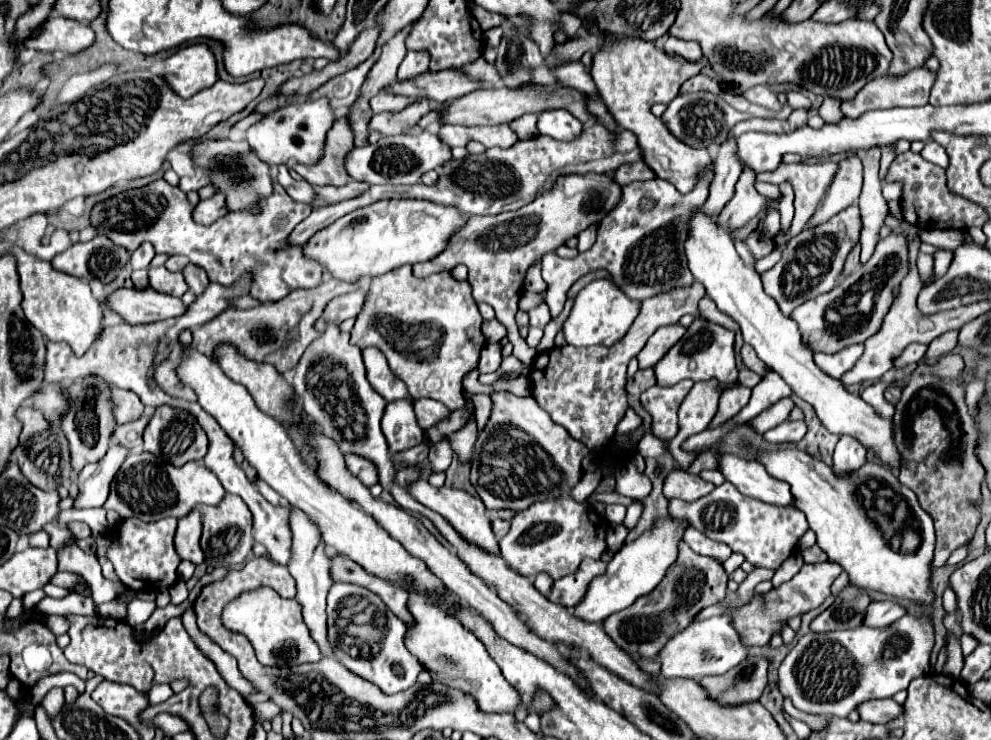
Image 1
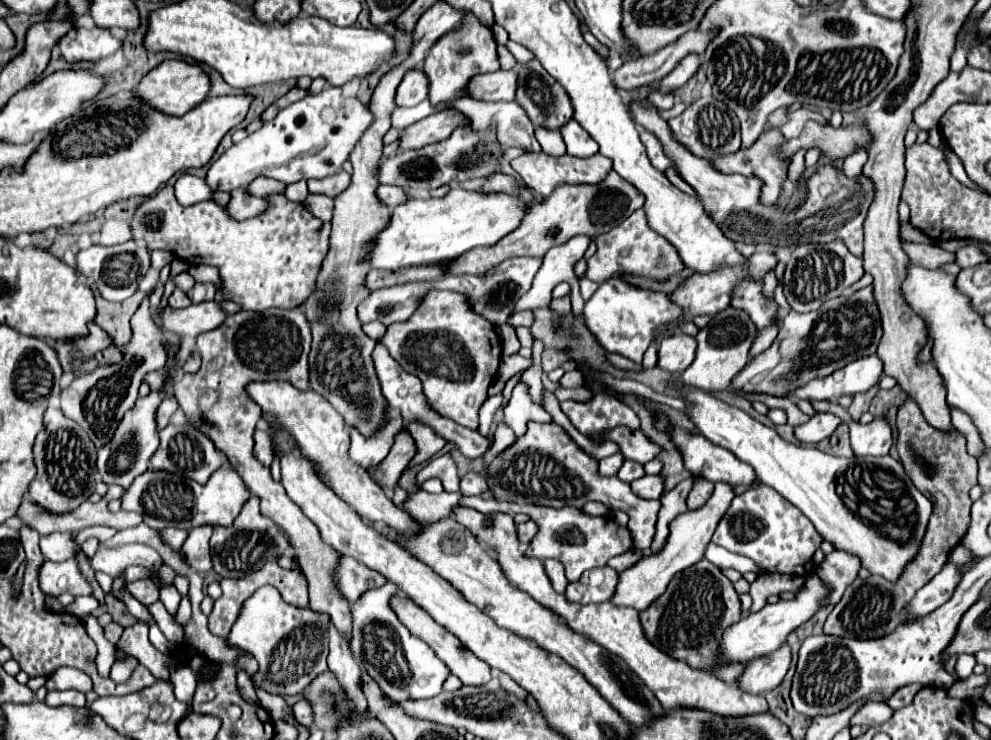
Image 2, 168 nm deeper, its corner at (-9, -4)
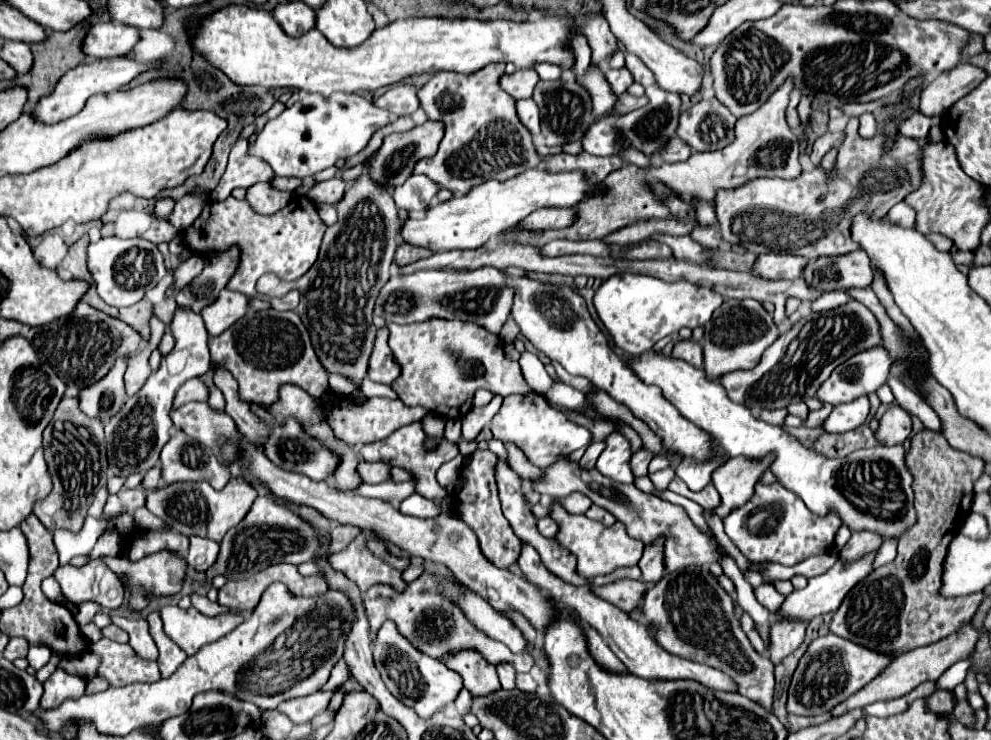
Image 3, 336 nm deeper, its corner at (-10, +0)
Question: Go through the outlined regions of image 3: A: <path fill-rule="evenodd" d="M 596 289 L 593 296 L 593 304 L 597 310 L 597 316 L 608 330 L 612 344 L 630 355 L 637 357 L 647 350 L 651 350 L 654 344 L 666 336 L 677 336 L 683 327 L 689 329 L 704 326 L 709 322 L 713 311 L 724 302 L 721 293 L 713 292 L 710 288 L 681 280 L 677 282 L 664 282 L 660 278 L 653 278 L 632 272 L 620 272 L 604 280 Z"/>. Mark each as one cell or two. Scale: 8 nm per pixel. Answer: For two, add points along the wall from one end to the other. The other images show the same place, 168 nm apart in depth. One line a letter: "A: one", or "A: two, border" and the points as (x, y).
A: one

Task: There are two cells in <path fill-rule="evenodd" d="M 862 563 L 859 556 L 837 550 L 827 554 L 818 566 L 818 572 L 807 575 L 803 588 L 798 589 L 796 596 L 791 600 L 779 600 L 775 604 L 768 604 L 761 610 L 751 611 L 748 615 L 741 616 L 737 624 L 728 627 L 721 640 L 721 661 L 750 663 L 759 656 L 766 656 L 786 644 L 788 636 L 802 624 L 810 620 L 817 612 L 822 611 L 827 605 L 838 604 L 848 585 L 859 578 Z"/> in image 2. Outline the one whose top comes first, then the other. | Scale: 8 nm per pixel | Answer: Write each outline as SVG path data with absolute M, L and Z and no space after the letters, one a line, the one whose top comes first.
M835 549L824 557L818 566L818 573L821 580L831 587L827 605L835 606L840 602L848 585L859 578L862 567L859 556L846 550Z
M818 572L807 575L803 588L798 589L791 600L779 600L775 604L768 604L761 610L751 611L741 616L737 624L728 627L721 640L721 661L750 663L759 656L766 656L786 644L788 636L802 624L810 620L817 612L827 606L831 587L821 580Z

